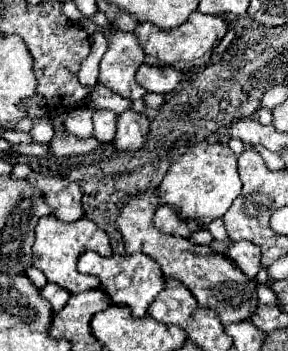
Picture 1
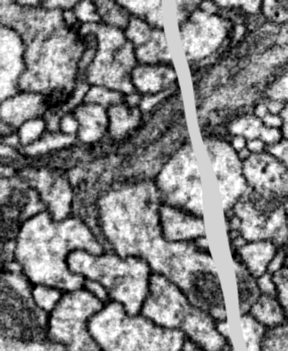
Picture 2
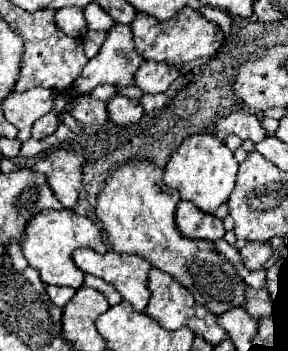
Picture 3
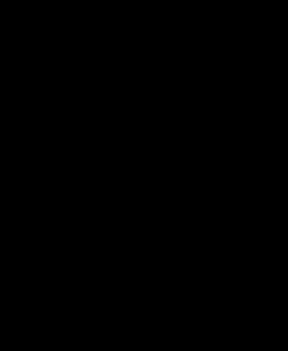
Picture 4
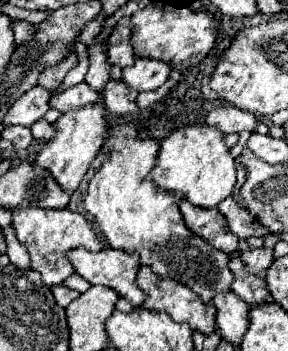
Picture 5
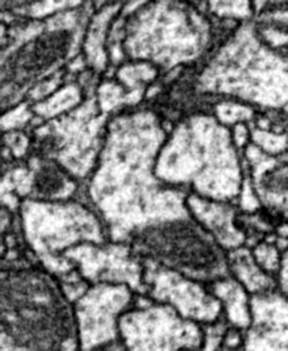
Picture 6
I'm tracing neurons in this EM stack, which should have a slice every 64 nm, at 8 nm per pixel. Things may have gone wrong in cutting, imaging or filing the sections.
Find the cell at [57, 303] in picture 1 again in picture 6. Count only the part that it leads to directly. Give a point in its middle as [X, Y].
[72, 292]

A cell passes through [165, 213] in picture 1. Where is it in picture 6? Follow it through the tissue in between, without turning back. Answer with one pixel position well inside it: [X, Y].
[222, 218]

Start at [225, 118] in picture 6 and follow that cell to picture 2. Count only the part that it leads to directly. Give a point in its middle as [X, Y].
[249, 126]

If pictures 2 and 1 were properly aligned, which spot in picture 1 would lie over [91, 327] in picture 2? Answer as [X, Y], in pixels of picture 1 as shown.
[97, 326]

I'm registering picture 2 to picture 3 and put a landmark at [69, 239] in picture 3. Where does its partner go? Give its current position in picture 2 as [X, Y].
[59, 241]

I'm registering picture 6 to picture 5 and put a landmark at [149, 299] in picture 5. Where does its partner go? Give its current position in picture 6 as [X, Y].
[156, 294]

